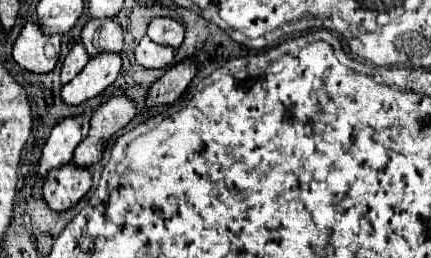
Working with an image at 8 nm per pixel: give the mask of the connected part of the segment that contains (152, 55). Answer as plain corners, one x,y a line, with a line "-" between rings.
142,37
142,41
134,49
134,59
144,69
164,69
172,63
174,51
170,47
160,47
158,43
152,43
148,37

